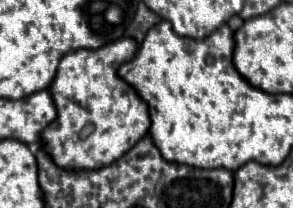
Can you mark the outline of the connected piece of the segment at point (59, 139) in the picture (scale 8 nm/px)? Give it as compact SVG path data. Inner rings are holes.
M118 39L96 51L78 49L64 55L60 61L56 77L48 87L54 97L58 117L40 133L44 151L48 151L60 167L68 167L68 171L102 169L120 159L142 137L146 137L150 129L148 107L142 99L138 99L138 93L118 77L120 63L132 59L134 53L136 43L132 39ZM86 125L94 125L94 131L80 141L78 133Z

